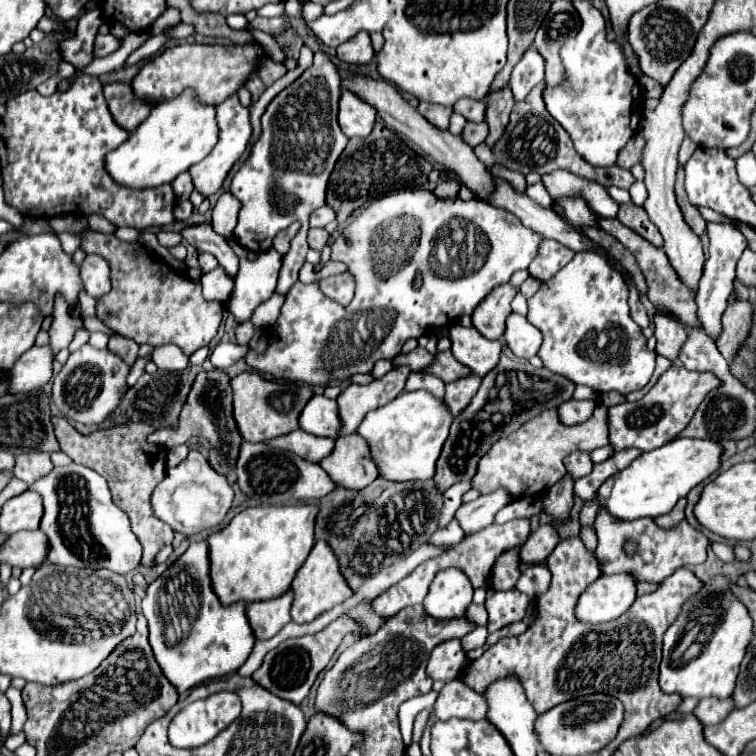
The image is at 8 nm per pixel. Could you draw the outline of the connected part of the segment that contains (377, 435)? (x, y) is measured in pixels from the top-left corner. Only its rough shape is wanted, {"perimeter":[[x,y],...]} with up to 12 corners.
{"perimeter":[[402,393],[358,427],[386,481],[426,481],[452,415]]}

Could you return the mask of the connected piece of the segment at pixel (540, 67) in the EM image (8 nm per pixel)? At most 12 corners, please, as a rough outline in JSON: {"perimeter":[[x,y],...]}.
{"perimeter":[[534,47],[512,69],[514,99],[544,81],[544,59]]}

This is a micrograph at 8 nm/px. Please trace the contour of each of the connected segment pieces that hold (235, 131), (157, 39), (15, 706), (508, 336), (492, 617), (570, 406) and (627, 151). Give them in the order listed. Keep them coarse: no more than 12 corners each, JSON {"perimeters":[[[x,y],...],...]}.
{"perimeters":[[[238,93],[216,105],[218,143],[192,165],[194,189],[214,195],[252,135]],[[166,33],[148,37],[130,53],[124,69],[156,53],[166,43]],[[12,699],[10,733],[20,733],[26,723],[26,708]],[[518,313],[508,315],[504,339],[516,357],[530,359],[542,333]],[[518,589],[486,599],[488,631],[522,621],[530,599]],[[570,399],[558,413],[564,425],[590,419],[598,403]],[[634,135],[620,151],[622,167],[642,163],[646,139]]]}

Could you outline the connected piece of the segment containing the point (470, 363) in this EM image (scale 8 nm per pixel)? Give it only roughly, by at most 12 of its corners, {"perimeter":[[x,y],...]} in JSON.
{"perimeter":[[450,327],[452,355],[478,377],[500,361],[502,343],[474,327]]}

